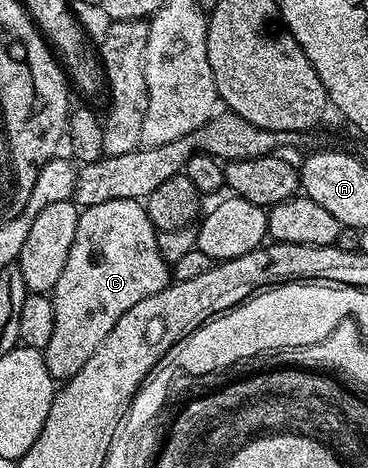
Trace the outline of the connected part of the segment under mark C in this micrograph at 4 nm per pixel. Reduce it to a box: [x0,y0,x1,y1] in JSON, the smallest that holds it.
[42,199,172,381]

